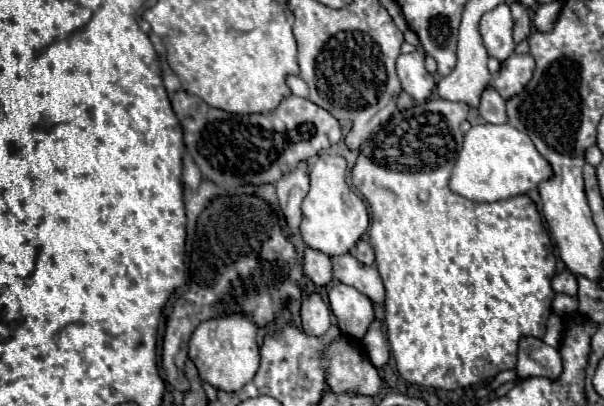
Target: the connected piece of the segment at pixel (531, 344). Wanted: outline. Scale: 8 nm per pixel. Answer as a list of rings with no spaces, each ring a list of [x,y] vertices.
[[[522,338],[516,372],[520,378],[544,376],[550,380],[558,380],[562,374],[560,352],[552,346],[546,346],[538,338]]]

